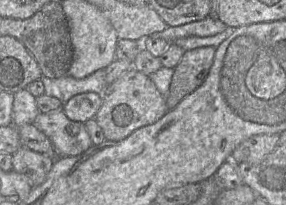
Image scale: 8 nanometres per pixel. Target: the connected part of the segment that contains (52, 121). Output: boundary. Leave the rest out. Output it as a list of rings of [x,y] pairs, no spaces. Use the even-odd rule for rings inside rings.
[[[63,110],[41,112],[33,124],[50,139],[56,157],[77,156],[93,145],[85,124],[69,119]]]

